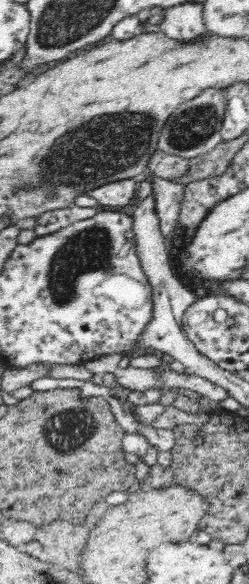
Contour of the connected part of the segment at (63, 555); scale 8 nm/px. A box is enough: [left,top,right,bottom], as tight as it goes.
[35,520,88,567]

